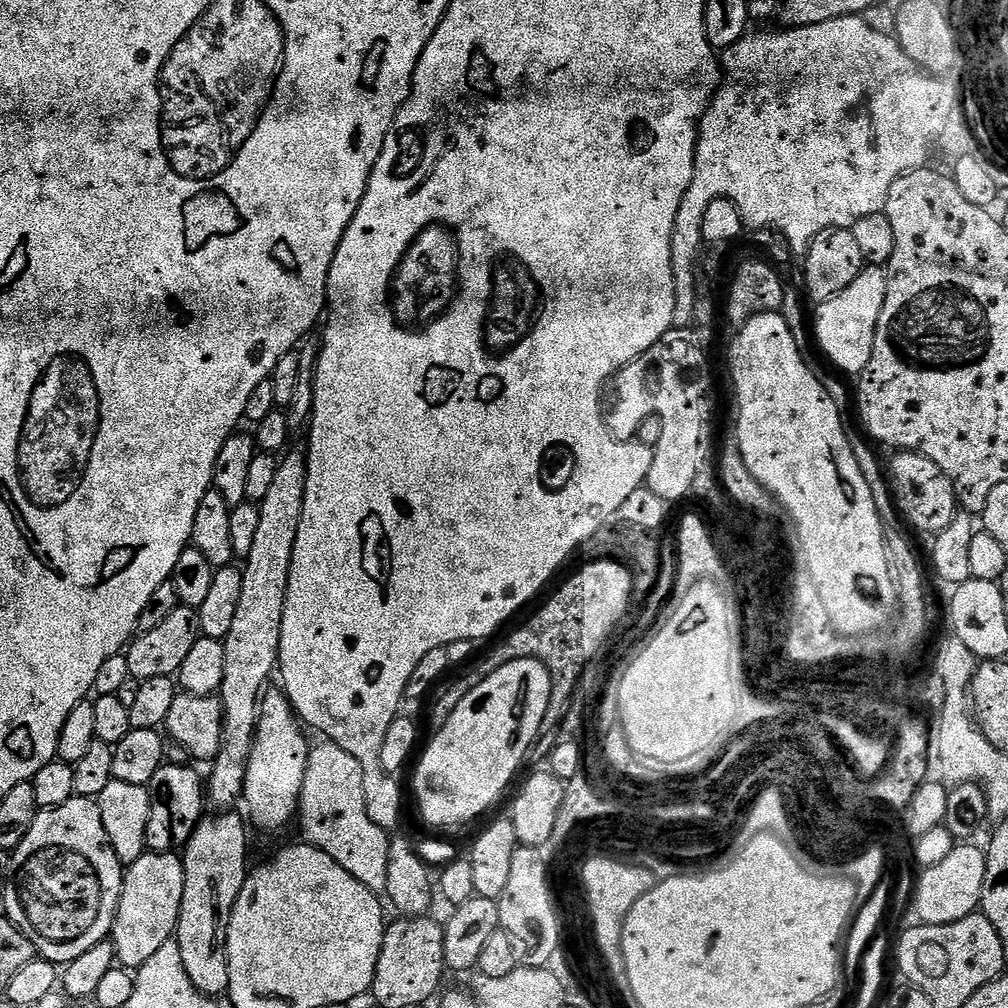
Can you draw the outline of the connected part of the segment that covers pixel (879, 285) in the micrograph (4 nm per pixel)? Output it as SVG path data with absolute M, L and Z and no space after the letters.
M865 266L842 290L842 294L834 294L834 298L823 301L816 312L816 340L820 348L844 372L859 374L870 362L870 354L874 350L874 338L878 330L878 318L882 314L882 306L886 302L885 269L880 266Z

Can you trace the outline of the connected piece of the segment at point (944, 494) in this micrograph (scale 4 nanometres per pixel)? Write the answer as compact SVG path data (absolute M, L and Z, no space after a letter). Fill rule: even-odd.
M897 451L892 460L892 492L896 495L896 508L920 532L935 534L946 530L954 522L958 511L956 491L950 478L930 458L917 452Z

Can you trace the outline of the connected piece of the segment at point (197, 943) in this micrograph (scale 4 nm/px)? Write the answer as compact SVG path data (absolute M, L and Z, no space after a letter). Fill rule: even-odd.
M224 810L221 816L205 818L194 830L188 847L183 849L184 885L182 910L176 923L175 942L182 950L182 966L190 974L190 982L202 994L223 997L230 982L228 931L230 914L242 894L242 886L250 871L248 864L248 828L245 817L236 810Z

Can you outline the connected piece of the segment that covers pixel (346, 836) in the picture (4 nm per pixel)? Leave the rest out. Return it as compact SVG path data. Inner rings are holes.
M320 742L308 754L306 766L306 782L302 782L300 795L299 819L304 819L304 836L307 843L315 848L321 848L334 862L354 874L369 890L377 894L388 890L388 861L390 859L390 836L385 829L377 826L366 810L366 790L364 789L365 765L361 757L350 754L338 742Z

